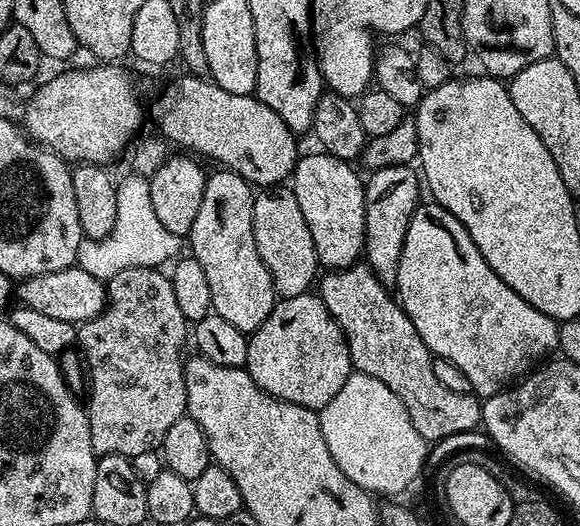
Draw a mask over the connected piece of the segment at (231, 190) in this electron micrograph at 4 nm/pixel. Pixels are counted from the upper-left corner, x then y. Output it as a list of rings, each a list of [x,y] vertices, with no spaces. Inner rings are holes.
[[[216,171],[206,175],[203,206],[199,206],[199,214],[195,217],[195,226],[191,226],[187,244],[193,247],[190,248],[191,254],[207,273],[212,315],[224,318],[226,322],[231,322],[231,326],[251,334],[263,326],[263,322],[267,322],[267,314],[271,314],[279,297],[273,289],[271,274],[267,266],[263,266],[263,258],[259,258],[259,250],[255,246],[254,185],[234,172]]]

